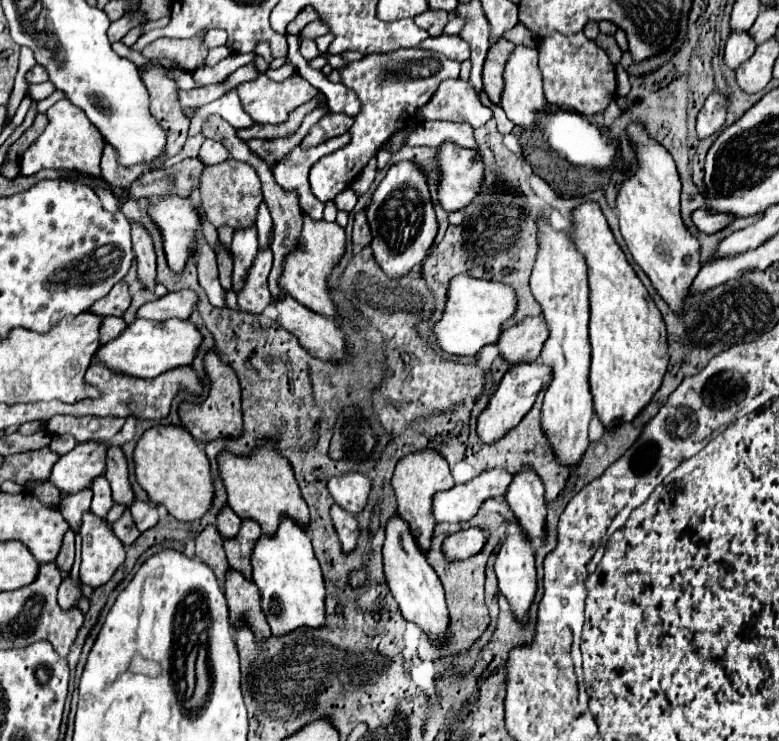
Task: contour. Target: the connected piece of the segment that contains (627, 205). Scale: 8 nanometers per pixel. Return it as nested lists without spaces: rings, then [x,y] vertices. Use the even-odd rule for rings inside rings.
[[[632,124],[628,128],[628,136],[636,146],[640,168],[634,176],[630,176],[622,184],[618,200],[616,200],[616,212],[620,218],[620,232],[626,240],[626,246],[630,250],[634,262],[646,272],[646,276],[650,278],[656,292],[664,298],[664,302],[676,314],[684,314],[684,302],[690,296],[690,286],[692,286],[696,274],[700,272],[702,264],[700,264],[700,242],[688,232],[688,228],[684,226],[682,216],[680,216],[680,178],[676,172],[676,164],[674,164],[668,150],[664,150],[656,140],[648,138],[642,124]]]

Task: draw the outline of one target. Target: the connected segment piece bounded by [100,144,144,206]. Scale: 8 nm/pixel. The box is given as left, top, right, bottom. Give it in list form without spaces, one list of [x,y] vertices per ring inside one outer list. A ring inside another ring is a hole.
[[[106,144],[104,154],[102,154],[102,176],[108,182],[112,194],[120,200],[120,206],[126,202],[126,192],[132,186],[132,182],[144,172],[142,166],[134,166],[134,168],[122,168],[116,162],[116,152],[112,146]]]

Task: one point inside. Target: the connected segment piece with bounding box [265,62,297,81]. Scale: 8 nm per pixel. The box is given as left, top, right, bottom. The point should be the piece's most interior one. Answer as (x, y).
(286, 70)

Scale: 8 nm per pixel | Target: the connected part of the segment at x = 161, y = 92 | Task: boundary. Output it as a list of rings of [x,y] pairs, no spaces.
[[[148,68],[148,70],[140,72],[140,76],[150,92],[152,114],[164,126],[166,136],[168,136],[164,154],[152,166],[152,169],[158,169],[170,156],[174,156],[184,146],[184,142],[188,138],[190,118],[184,114],[184,108],[178,102],[180,86],[176,84],[174,78],[170,78],[162,68]]]

